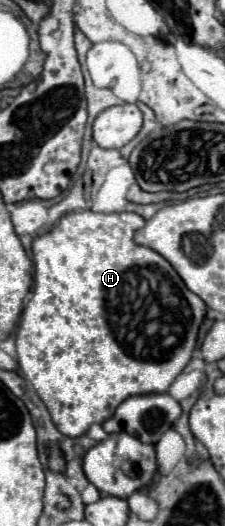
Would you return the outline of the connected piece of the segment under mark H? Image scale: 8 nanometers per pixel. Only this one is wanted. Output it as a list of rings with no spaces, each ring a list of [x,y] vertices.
[[[80,210],[80,212],[70,212],[64,214],[58,224],[34,238],[32,242],[32,254],[34,254],[34,292],[28,304],[22,310],[22,318],[16,326],[16,352],[18,352],[18,368],[24,374],[24,378],[32,384],[44,406],[48,408],[56,428],[70,438],[86,434],[90,424],[102,424],[106,418],[110,418],[116,410],[116,406],[136,394],[152,394],[152,392],[166,392],[170,384],[176,380],[176,376],[184,370],[184,366],[190,362],[196,338],[198,338],[198,328],[204,320],[206,314],[206,304],[190,292],[178,272],[170,266],[168,260],[164,260],[158,252],[152,252],[150,248],[138,246],[134,242],[134,232],[142,228],[146,220],[134,212],[118,212],[118,214],[98,214],[92,210]]]

